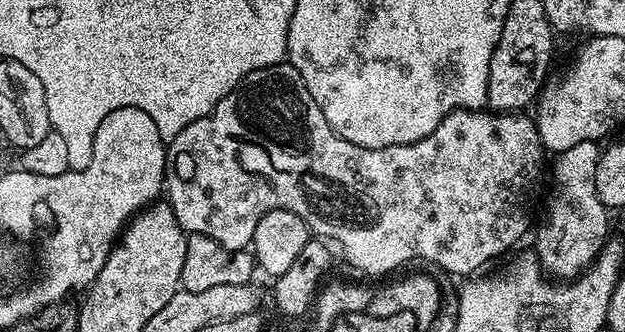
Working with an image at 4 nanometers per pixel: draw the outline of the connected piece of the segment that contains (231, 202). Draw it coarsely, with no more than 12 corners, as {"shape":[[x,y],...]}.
{"shape":[[298,70],[169,140],[183,231],[291,211],[366,275],[481,272],[530,227],[526,113],[352,145]]}

